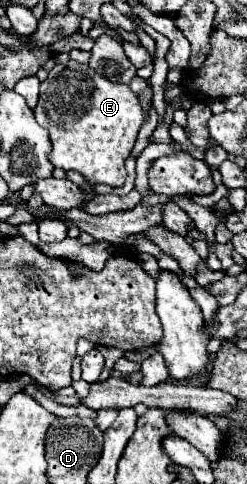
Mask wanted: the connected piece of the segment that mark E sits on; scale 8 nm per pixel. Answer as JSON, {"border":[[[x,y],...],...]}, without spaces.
{"border":[[[72,59],[68,63],[56,63],[48,79],[40,85],[40,99],[34,115],[50,133],[54,149],[48,159],[54,167],[66,171],[74,169],[96,183],[112,187],[124,185],[124,161],[144,123],[144,111],[128,85],[112,83],[94,73],[92,67]]]}

